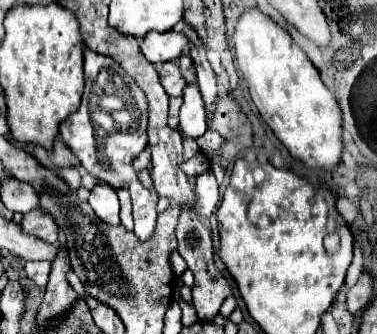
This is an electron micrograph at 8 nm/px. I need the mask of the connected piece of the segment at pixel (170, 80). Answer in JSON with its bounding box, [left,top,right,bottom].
[158,61,186,129]

